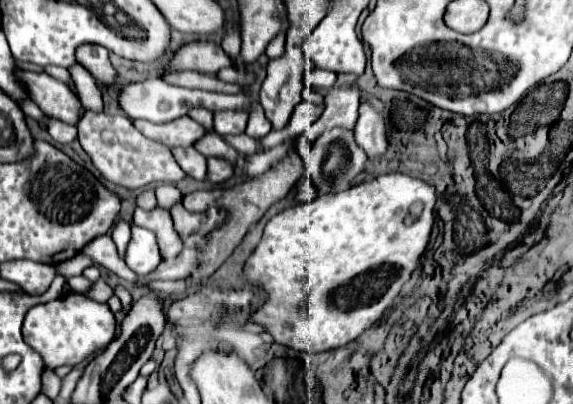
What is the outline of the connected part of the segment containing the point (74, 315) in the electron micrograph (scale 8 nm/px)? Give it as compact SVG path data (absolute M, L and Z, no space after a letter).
M61 296L53 302L35 306L23 322L25 344L41 354L45 368L75 366L101 352L115 336L115 318L107 304L99 304L85 296Z

